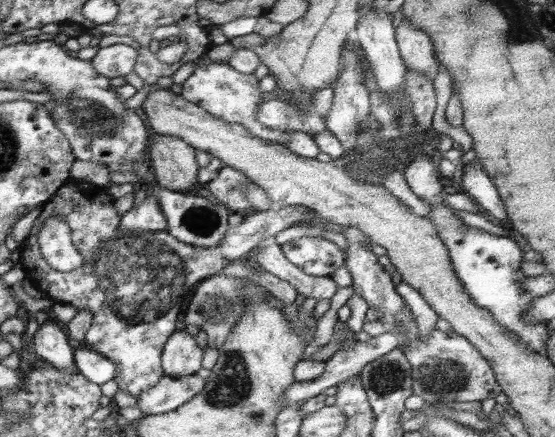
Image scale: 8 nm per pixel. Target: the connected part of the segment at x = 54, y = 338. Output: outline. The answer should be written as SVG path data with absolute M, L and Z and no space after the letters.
M48 318L34 334L33 351L60 370L78 373L73 357L74 344L70 339L67 340L64 330L54 318Z

